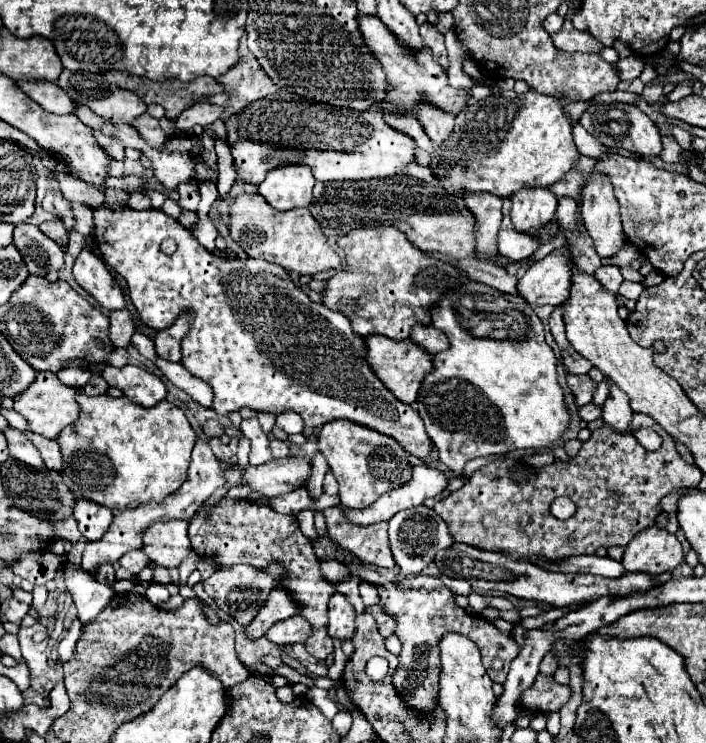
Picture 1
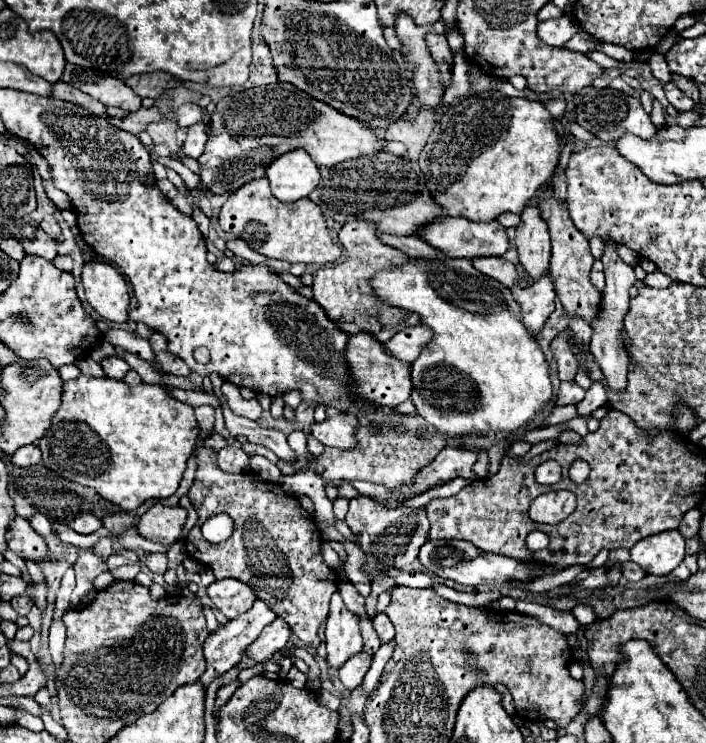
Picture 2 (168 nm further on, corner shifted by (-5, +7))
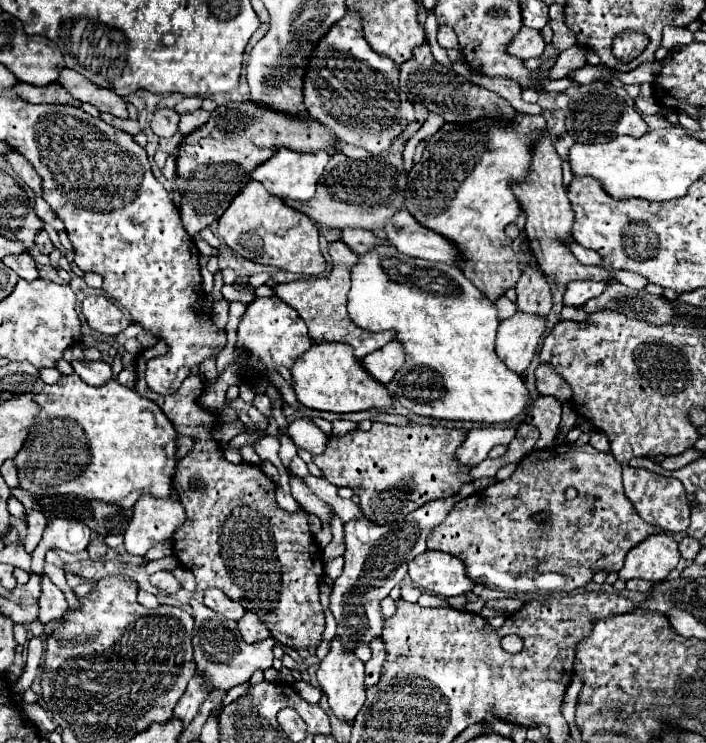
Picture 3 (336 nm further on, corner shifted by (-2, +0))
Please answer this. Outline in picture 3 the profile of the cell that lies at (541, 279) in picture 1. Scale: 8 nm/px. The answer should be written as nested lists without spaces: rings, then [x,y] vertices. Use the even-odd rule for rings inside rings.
[[[516,313],[498,327],[496,355],[510,371],[522,375],[536,353],[544,329],[546,319],[532,319],[530,315]]]

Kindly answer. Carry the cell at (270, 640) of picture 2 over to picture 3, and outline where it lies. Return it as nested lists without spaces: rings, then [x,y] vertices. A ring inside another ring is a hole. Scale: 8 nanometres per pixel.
[[[192,601],[192,617],[194,617],[194,665],[196,673],[204,677],[204,685],[218,691],[228,691],[240,683],[250,681],[254,671],[266,671],[272,667],[272,647],[274,639],[268,637],[264,643],[248,645],[234,631],[232,621],[224,619],[220,613],[208,609],[206,605]]]

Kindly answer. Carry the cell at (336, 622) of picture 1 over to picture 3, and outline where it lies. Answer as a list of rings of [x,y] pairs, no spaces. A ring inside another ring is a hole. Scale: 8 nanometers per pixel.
[[[334,639],[332,641],[332,649],[330,653],[322,659],[320,669],[318,669],[318,683],[320,689],[326,693],[328,697],[328,705],[332,709],[332,713],[346,721],[352,723],[354,717],[358,715],[360,707],[364,705],[366,699],[366,685],[364,685],[364,663],[360,659],[356,659],[356,655],[348,655],[348,651],[344,651],[344,647],[340,647],[340,641]]]

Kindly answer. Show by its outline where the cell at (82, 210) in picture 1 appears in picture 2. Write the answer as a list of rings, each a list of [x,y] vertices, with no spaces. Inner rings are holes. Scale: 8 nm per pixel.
[[[43,182],[43,186],[45,186],[45,192],[47,192],[47,196],[53,200],[53,204],[57,206],[57,208],[61,208],[61,210],[71,210],[71,212],[75,212],[75,206],[73,206],[73,202],[69,200],[69,196],[65,194],[65,192],[61,192],[61,190],[57,190],[53,184],[47,184],[47,182]]]

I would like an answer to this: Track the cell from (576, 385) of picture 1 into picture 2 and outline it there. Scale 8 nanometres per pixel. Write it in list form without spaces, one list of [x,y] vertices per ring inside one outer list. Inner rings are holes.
[[[561,382],[561,390],[557,394],[557,404],[579,404],[585,396],[585,390],[577,382]]]

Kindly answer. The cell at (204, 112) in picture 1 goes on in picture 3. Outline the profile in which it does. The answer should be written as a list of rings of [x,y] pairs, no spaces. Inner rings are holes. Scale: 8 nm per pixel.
[[[158,109],[150,121],[154,135],[158,137],[172,137],[178,129],[180,115],[174,109]]]

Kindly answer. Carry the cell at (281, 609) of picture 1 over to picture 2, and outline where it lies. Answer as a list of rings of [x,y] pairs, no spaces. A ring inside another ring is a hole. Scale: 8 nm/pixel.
[[[257,600],[247,614],[243,614],[243,616],[239,616],[239,618],[235,618],[235,620],[229,620],[229,622],[227,622],[225,626],[221,626],[215,634],[211,634],[211,636],[207,638],[205,648],[203,648],[203,650],[205,650],[205,660],[207,660],[207,672],[201,676],[201,682],[207,686],[215,676],[225,674],[231,666],[235,666],[237,662],[241,662],[241,658],[245,656],[245,648],[247,648],[249,644],[253,644],[253,642],[259,638],[261,630],[263,630],[267,624],[271,624],[275,618],[277,618],[277,614],[267,606],[267,602],[265,602],[265,600]]]

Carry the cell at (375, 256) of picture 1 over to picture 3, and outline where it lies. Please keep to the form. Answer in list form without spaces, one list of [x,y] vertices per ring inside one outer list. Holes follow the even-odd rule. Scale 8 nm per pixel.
[[[342,241],[330,243],[328,251],[330,251],[330,257],[332,257],[332,271],[328,275],[292,281],[292,283],[278,283],[278,285],[272,287],[272,291],[280,301],[290,305],[300,315],[300,319],[308,327],[308,335],[312,337],[312,341],[348,343],[354,349],[354,357],[362,359],[368,353],[374,353],[380,347],[384,347],[386,343],[390,343],[392,333],[390,331],[368,333],[368,331],[360,331],[360,327],[350,323],[348,311],[346,311],[346,295],[348,295],[348,287],[350,287],[350,269],[352,269],[352,263],[356,263],[358,255],[354,255]]]

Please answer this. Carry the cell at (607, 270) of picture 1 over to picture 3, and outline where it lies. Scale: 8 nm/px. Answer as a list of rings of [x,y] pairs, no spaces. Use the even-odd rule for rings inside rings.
[[[572,281],[566,285],[564,291],[564,305],[574,305],[580,307],[584,305],[588,299],[600,295],[600,291],[604,291],[606,283],[596,283],[596,281]]]

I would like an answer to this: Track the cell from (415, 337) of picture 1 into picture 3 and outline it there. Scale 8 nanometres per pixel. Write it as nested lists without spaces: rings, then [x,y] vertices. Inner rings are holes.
[[[390,341],[382,349],[366,355],[364,361],[360,361],[360,363],[364,365],[364,369],[378,383],[384,383],[386,385],[396,375],[396,371],[400,369],[400,363],[404,363],[404,349],[400,347],[400,343]]]

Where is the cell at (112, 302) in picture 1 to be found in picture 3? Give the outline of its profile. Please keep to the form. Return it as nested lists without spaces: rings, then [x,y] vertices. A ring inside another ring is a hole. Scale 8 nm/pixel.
[[[102,295],[86,297],[82,303],[82,313],[90,329],[104,335],[116,337],[120,331],[128,327],[128,319],[116,307],[116,303],[112,303],[108,297],[102,297]]]

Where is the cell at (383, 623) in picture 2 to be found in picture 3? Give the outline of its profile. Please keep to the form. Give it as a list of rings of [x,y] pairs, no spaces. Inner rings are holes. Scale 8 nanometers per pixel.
[[[374,639],[374,641],[370,643],[370,649],[372,649],[372,657],[370,657],[370,661],[366,663],[366,687],[372,687],[372,685],[378,683],[378,679],[380,679],[380,675],[382,675],[384,657],[386,657],[382,639]]]

